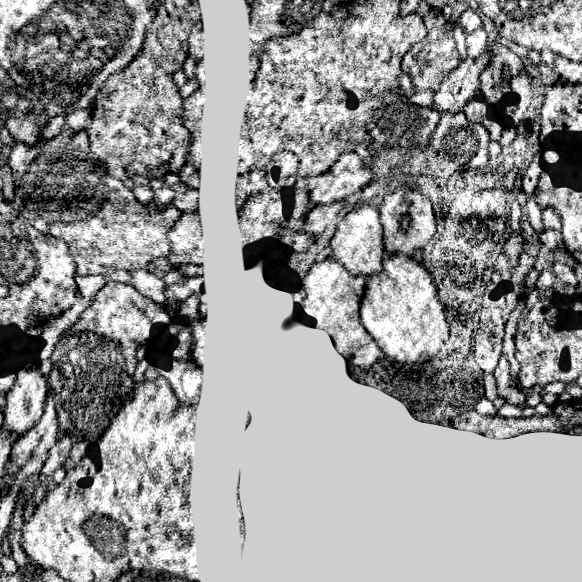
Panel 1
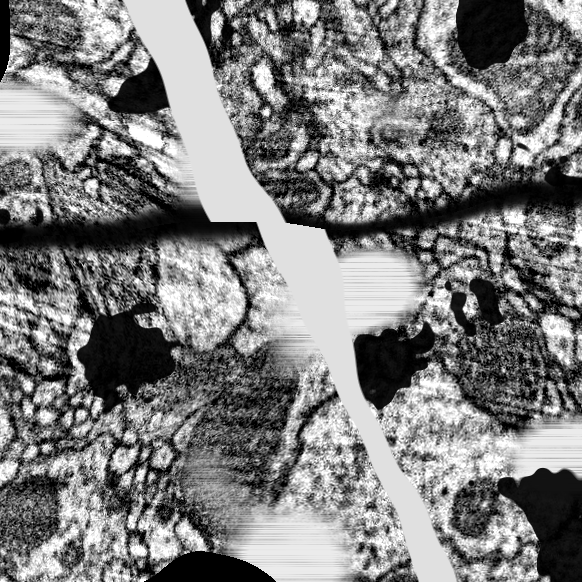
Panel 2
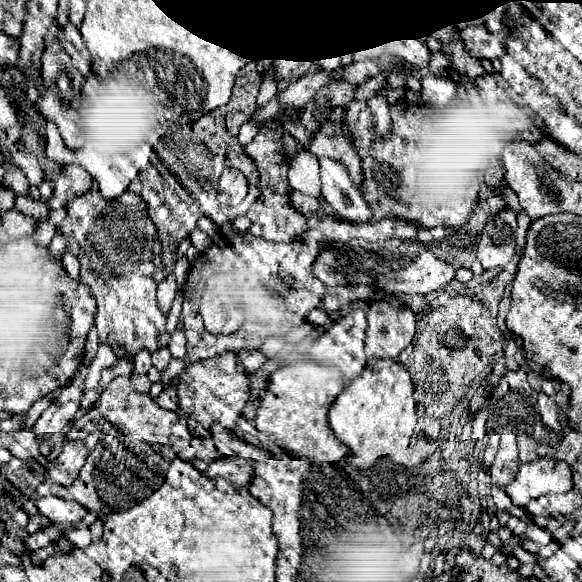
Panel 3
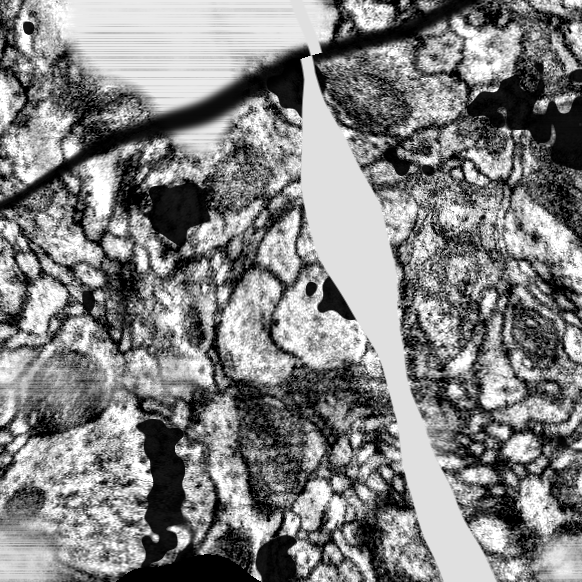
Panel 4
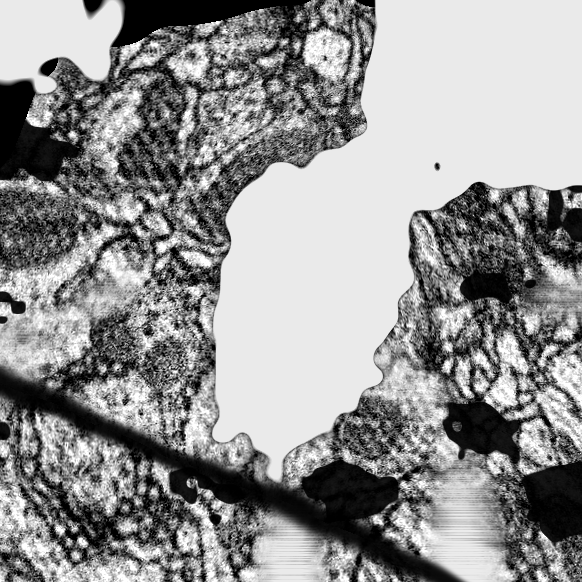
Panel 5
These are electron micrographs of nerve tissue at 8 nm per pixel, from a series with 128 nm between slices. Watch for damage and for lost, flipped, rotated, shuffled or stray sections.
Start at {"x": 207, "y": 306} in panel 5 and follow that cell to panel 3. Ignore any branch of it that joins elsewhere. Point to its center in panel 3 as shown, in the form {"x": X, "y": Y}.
{"x": 392, "y": 326}

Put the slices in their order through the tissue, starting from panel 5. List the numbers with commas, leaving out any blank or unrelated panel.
5, 4, 3, 2, 1

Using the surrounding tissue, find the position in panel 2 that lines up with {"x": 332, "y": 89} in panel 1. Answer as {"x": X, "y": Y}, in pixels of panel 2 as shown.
{"x": 318, "y": 114}

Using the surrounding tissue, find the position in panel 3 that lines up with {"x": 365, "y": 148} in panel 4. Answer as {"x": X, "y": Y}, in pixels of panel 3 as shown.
{"x": 373, "y": 254}

